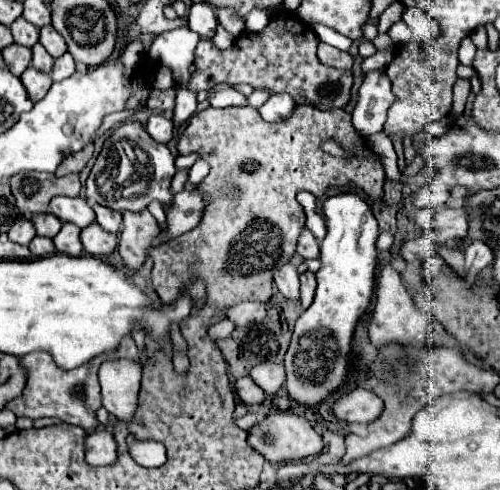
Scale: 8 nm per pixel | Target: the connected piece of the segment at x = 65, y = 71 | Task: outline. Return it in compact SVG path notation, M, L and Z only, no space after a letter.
M64 53L62 57L58 57L54 61L54 69L52 69L52 79L54 81L60 81L60 79L66 79L74 73L74 59L70 53Z

